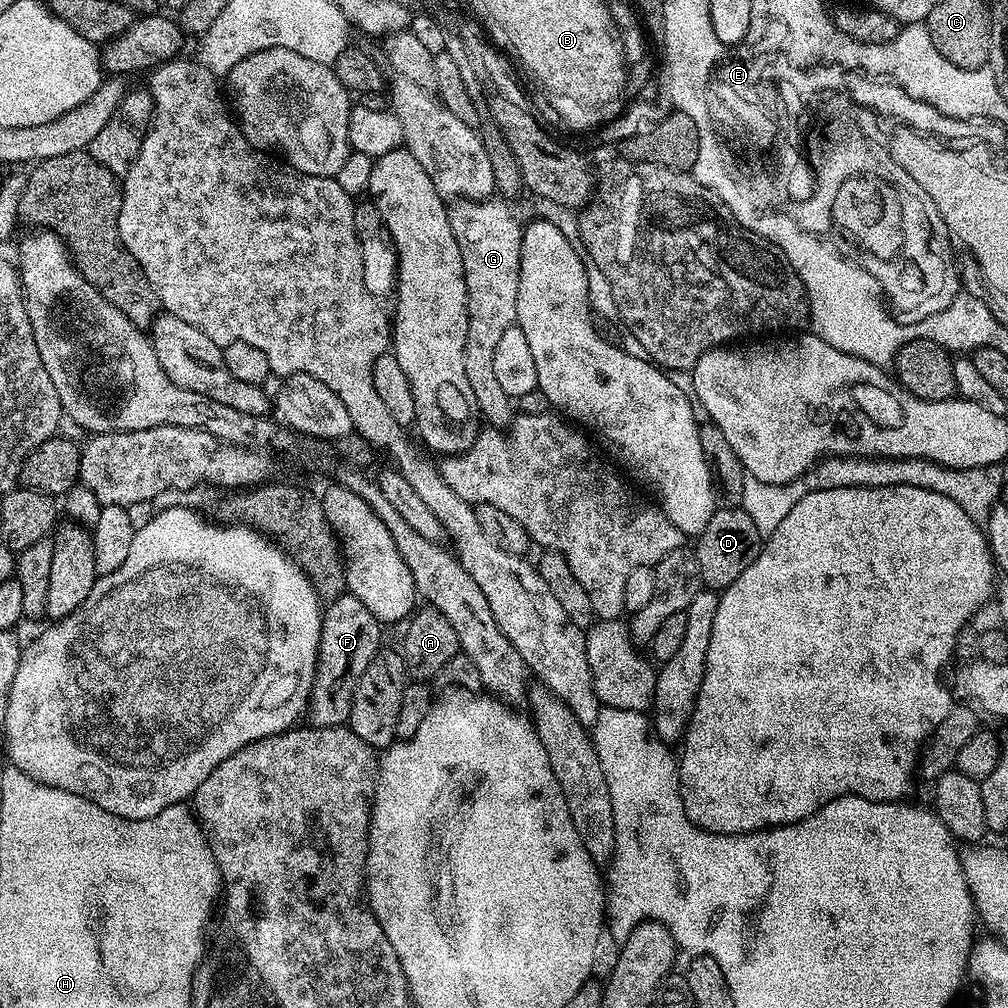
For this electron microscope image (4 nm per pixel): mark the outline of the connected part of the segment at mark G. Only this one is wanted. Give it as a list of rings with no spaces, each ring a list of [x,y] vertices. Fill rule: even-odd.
[[[489,198],[487,200],[457,200],[448,209],[448,221],[450,222],[450,230],[454,234],[454,238],[458,242],[458,250],[462,254],[462,266],[464,267],[464,277],[466,278],[466,294],[468,295],[468,329],[466,330],[466,346],[464,347],[464,357],[466,358],[466,379],[470,381],[470,390],[474,390],[474,402],[476,403],[476,411],[491,427],[501,430],[507,429],[514,419],[514,400],[513,397],[506,394],[506,390],[502,390],[502,386],[498,383],[498,377],[494,375],[494,350],[498,346],[498,341],[502,339],[505,330],[513,328],[516,322],[516,307],[518,306],[518,274],[520,273],[520,255],[522,254],[522,238],[524,230],[521,221],[516,221],[516,216],[503,204],[503,199]]]

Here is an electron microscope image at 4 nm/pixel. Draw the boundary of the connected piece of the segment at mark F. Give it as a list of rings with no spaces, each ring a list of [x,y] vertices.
[[[345,594],[336,597],[323,609],[322,630],[320,631],[320,663],[316,665],[316,681],[312,684],[312,696],[308,700],[307,719],[318,728],[338,728],[347,725],[350,718],[350,706],[354,702],[354,694],[362,674],[366,674],[366,666],[370,666],[370,658],[381,651],[380,629],[382,623],[358,600],[356,596]]]

